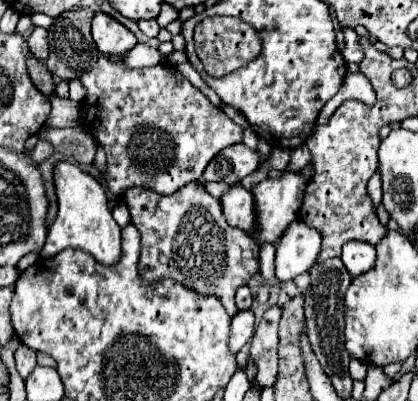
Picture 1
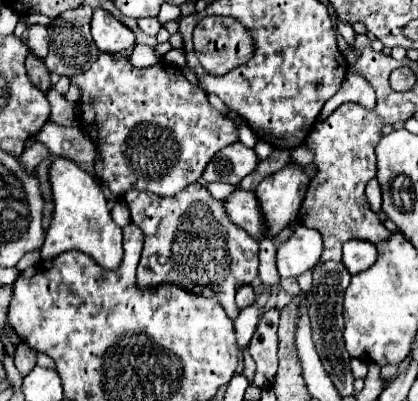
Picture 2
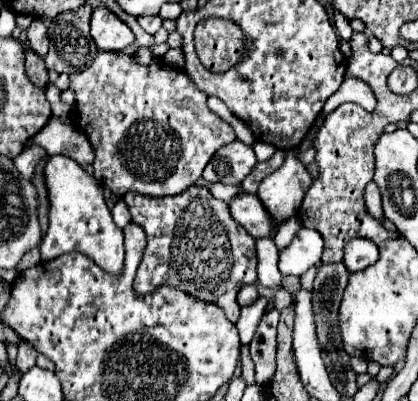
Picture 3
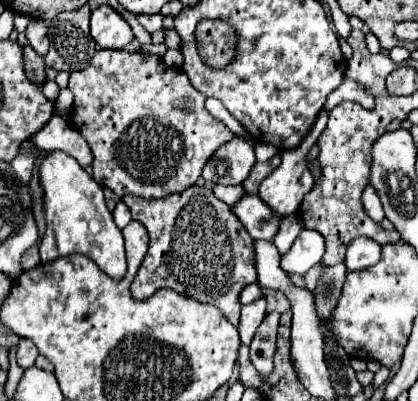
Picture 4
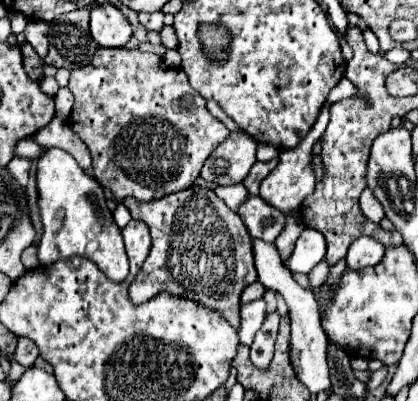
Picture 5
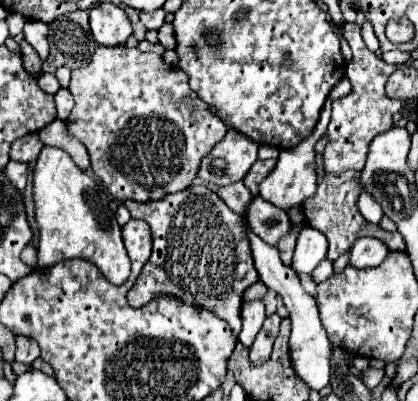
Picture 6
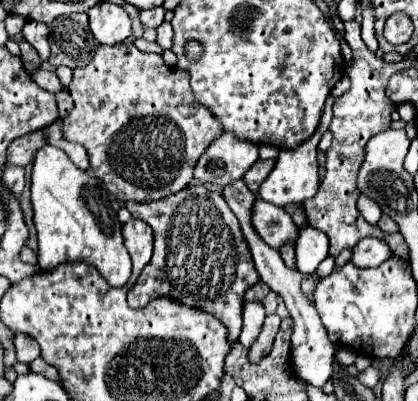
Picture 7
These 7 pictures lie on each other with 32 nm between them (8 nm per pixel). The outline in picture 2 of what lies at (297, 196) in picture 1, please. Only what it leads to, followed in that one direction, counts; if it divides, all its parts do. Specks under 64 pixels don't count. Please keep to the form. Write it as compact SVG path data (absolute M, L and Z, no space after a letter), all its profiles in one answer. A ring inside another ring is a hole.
M294 160L258 184L256 198L262 204L262 212L268 224L266 238L274 238L288 222L296 218L308 184L310 178Z

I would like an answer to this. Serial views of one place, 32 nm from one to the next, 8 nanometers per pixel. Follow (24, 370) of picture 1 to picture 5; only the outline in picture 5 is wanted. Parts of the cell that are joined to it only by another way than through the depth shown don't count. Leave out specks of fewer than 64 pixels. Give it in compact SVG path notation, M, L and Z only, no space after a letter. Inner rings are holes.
M18 338L18 346L16 346L16 354L14 354L14 360L18 364L30 368L38 356L40 356L38 346L30 338Z

